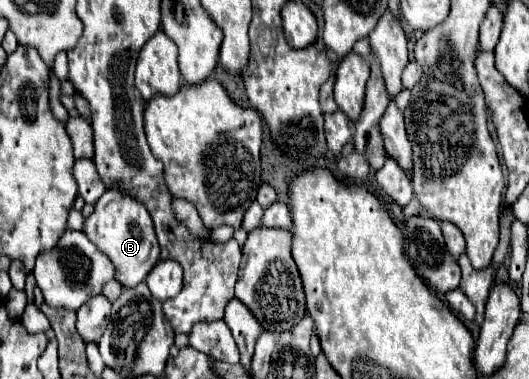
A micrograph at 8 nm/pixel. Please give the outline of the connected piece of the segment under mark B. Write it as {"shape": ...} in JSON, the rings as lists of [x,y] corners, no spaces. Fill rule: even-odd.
{"shape":[[[109,188],[97,200],[93,214],[83,224],[83,232],[115,264],[115,268],[119,270],[117,280],[125,288],[137,286],[139,282],[143,282],[145,276],[149,274],[149,270],[159,260],[159,244],[157,244],[151,214],[147,212],[147,208],[139,200],[131,198],[129,194],[123,194],[121,190]]]}

